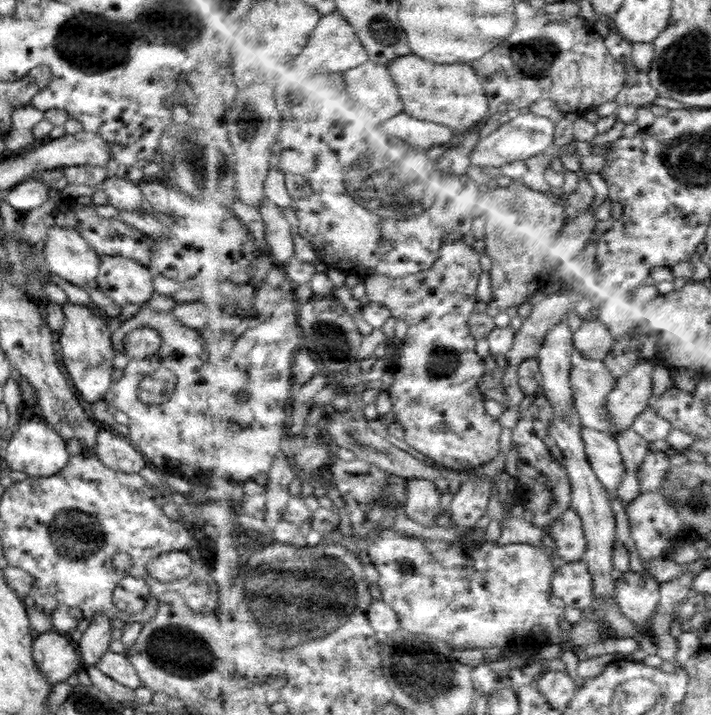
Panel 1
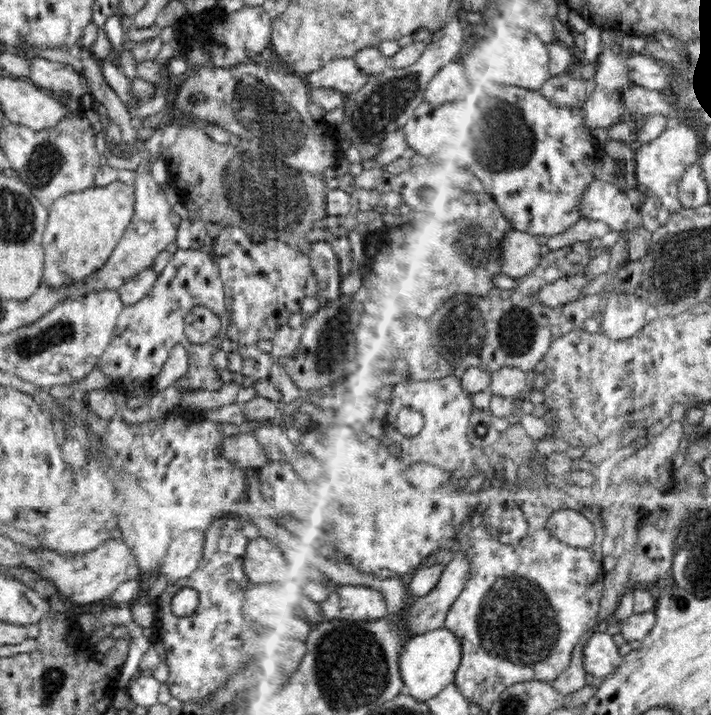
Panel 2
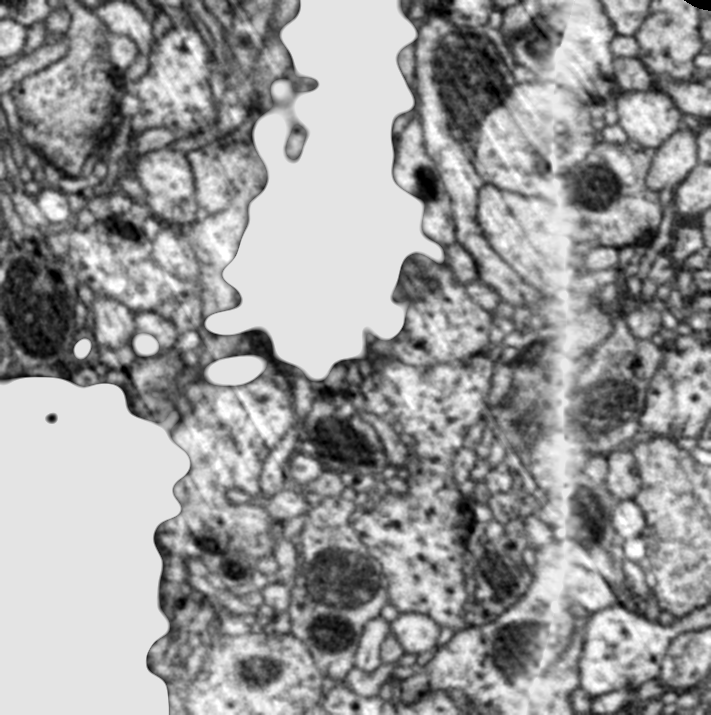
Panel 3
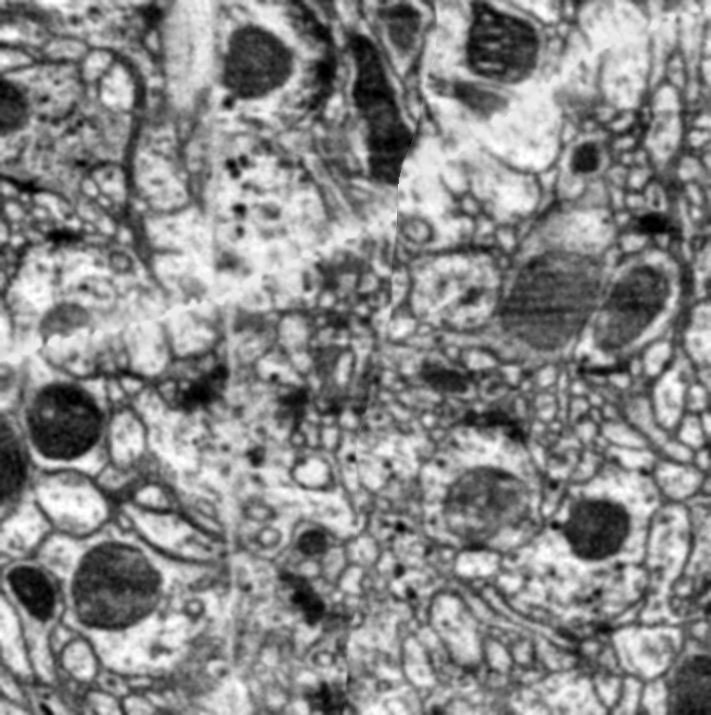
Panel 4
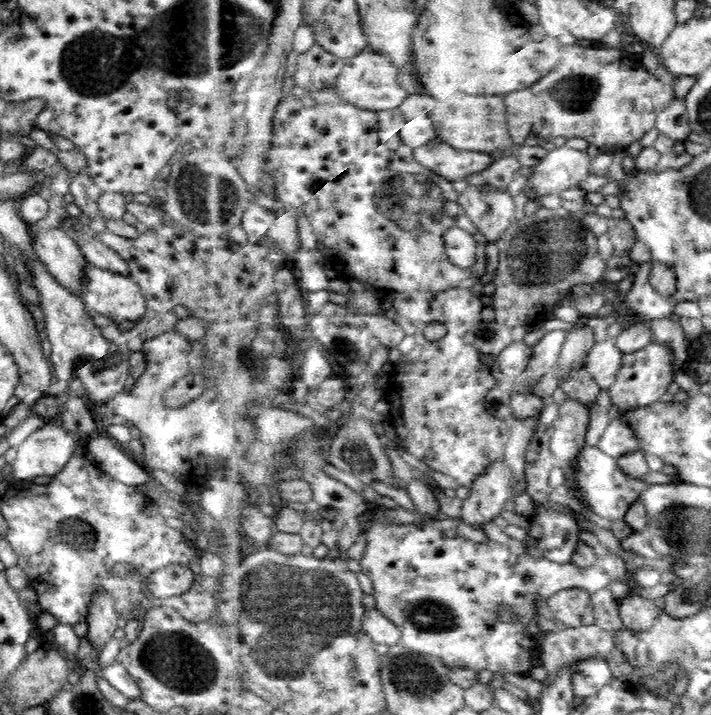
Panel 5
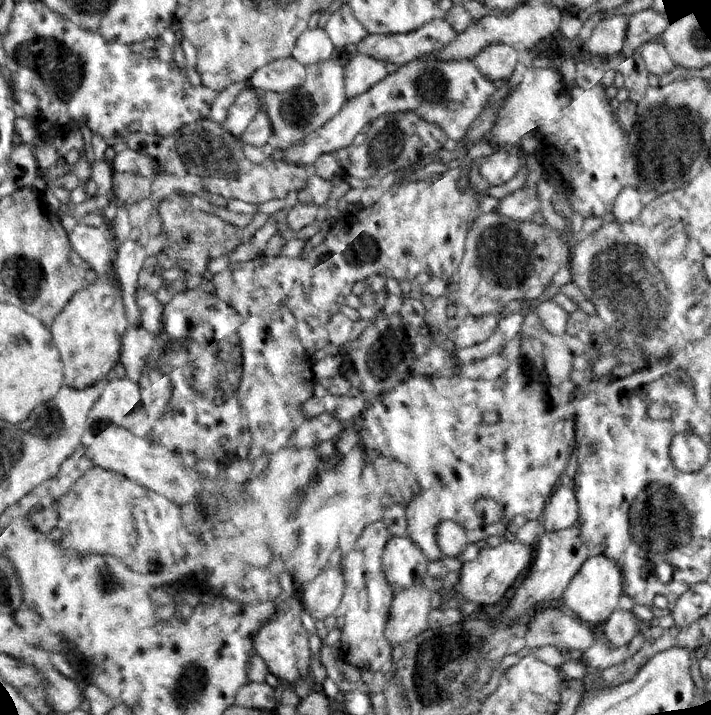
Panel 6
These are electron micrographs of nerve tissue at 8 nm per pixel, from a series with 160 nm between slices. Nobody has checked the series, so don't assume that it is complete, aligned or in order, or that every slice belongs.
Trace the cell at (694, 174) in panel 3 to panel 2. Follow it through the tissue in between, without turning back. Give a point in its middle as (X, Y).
(52, 75)

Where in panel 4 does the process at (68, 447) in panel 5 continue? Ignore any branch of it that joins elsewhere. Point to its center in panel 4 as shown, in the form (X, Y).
(72, 503)

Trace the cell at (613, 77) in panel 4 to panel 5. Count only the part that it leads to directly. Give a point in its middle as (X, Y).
(653, 8)

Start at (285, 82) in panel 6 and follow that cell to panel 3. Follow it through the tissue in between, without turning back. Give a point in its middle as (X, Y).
(630, 522)

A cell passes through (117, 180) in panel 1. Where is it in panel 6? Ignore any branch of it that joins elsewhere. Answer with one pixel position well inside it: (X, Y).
(321, 597)

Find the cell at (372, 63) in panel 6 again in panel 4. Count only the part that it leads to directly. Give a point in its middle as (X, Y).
(679, 481)

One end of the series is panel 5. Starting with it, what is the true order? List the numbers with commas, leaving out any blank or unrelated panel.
5, 1, 6, 3, 2, 4

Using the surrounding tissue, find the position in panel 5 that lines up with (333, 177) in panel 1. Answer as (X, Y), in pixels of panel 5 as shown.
(355, 194)

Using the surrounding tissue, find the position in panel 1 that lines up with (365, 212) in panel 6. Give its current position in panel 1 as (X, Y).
(487, 412)

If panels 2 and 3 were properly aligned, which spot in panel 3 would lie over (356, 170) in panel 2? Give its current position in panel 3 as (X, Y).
(535, 509)

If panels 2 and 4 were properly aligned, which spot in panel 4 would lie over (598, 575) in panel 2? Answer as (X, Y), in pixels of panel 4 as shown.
(155, 663)

